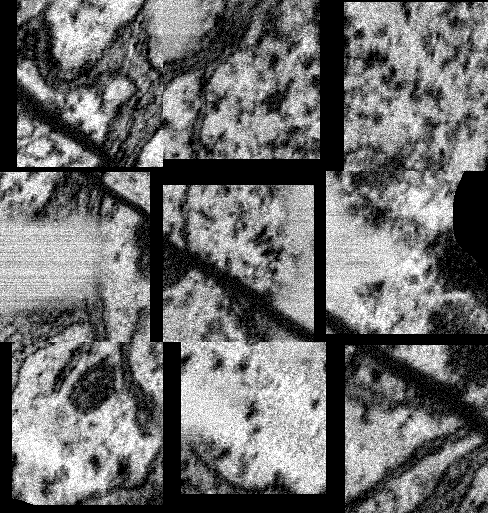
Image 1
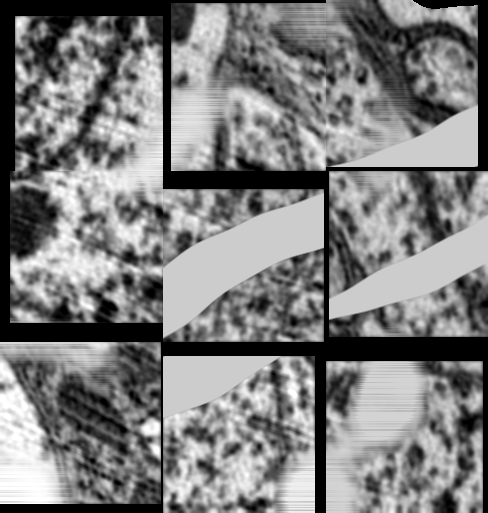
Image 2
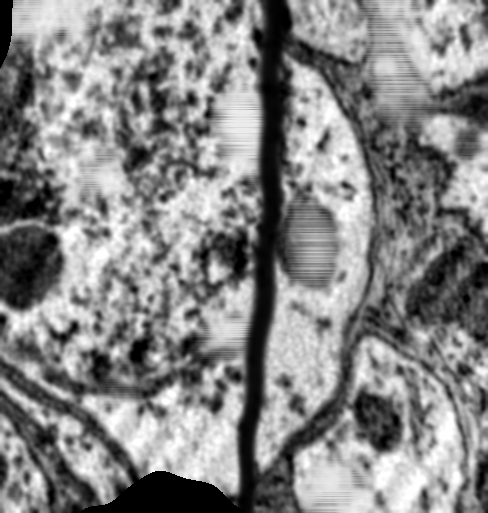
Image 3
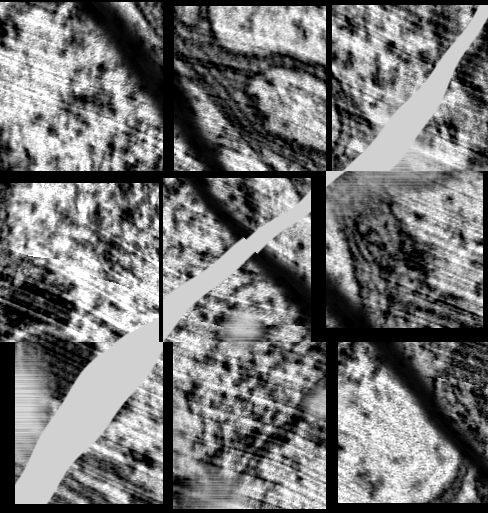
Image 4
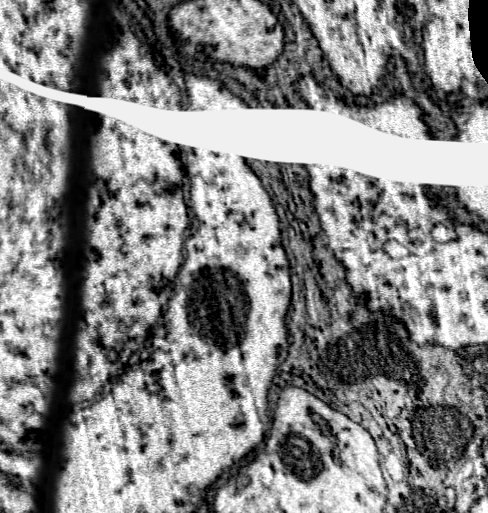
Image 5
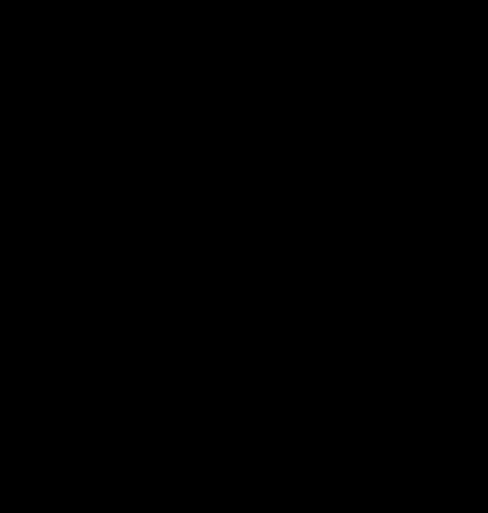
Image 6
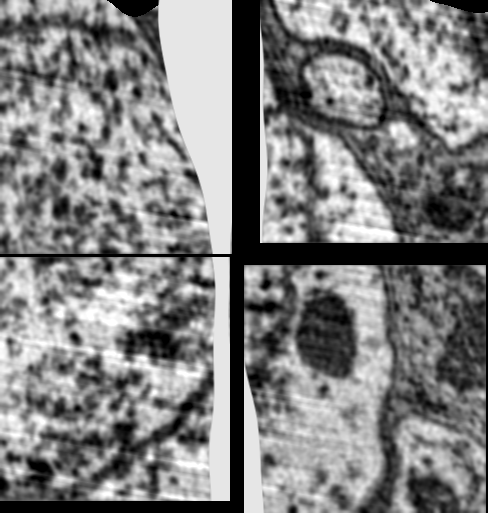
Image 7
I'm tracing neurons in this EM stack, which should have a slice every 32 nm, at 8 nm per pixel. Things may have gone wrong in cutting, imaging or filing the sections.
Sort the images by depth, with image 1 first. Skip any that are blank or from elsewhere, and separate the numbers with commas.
1, 5, 4, 3, 7, 2

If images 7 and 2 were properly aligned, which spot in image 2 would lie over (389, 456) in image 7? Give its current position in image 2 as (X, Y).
(218, 130)

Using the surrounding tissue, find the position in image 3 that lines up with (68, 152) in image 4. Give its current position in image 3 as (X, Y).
(89, 72)

